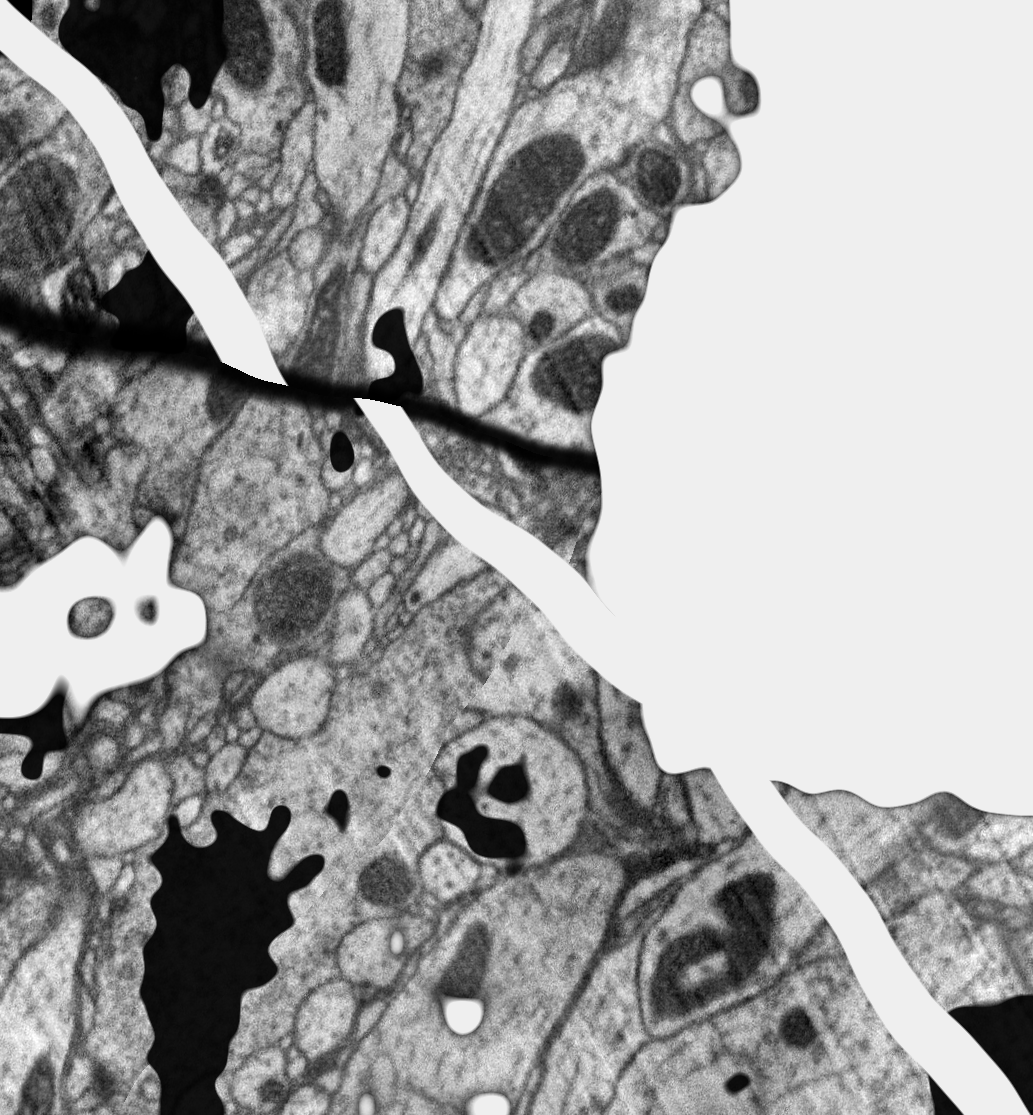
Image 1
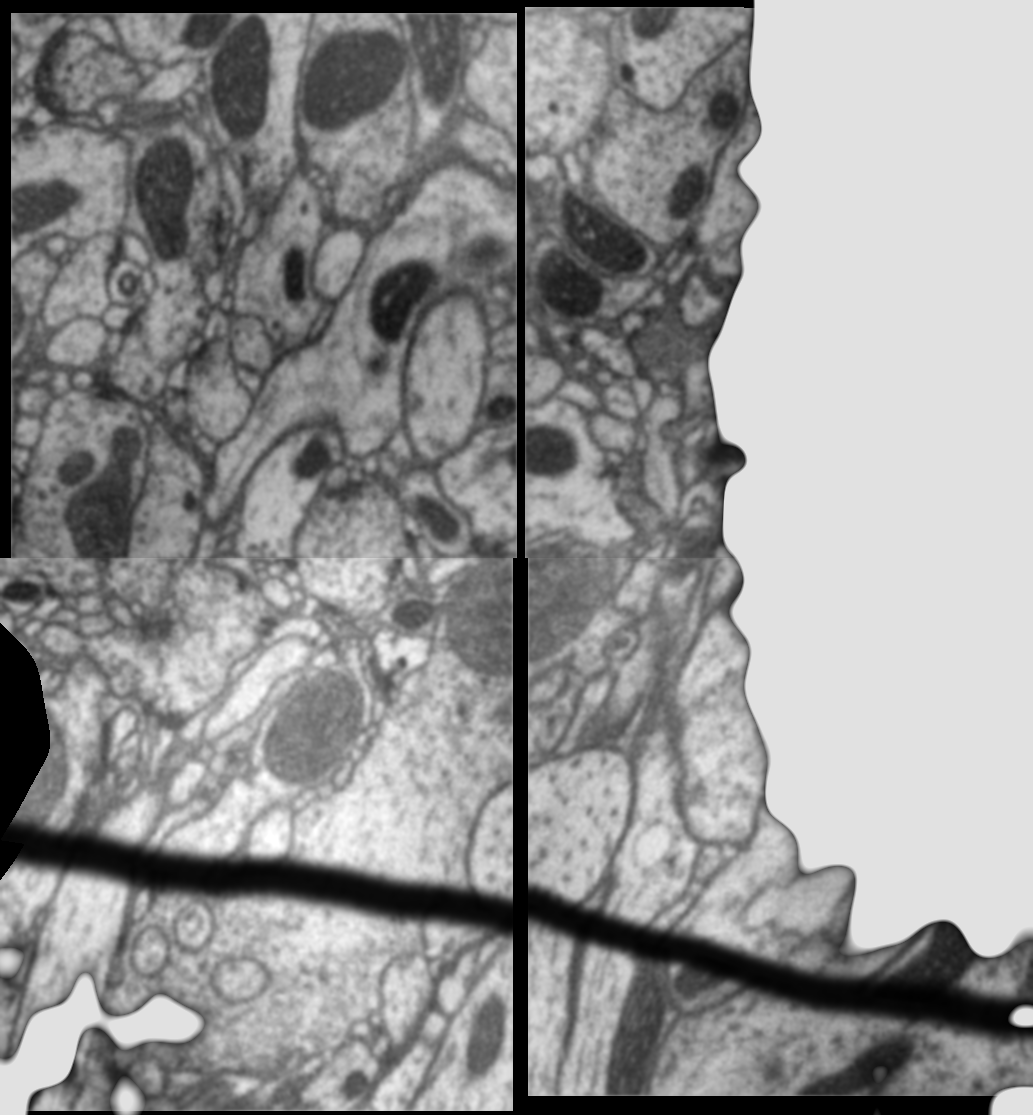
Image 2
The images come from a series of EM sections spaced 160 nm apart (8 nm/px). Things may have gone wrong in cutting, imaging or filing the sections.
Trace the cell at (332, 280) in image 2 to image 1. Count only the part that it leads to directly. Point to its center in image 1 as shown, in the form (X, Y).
(383, 232)

